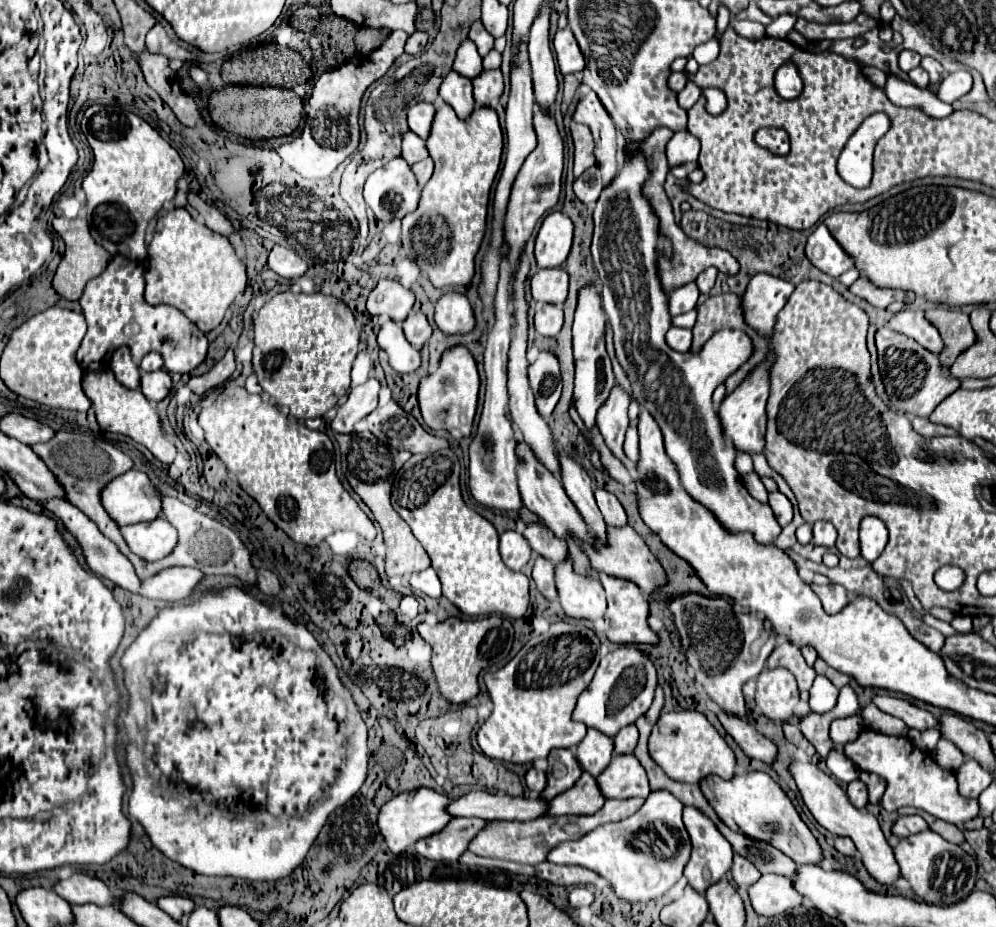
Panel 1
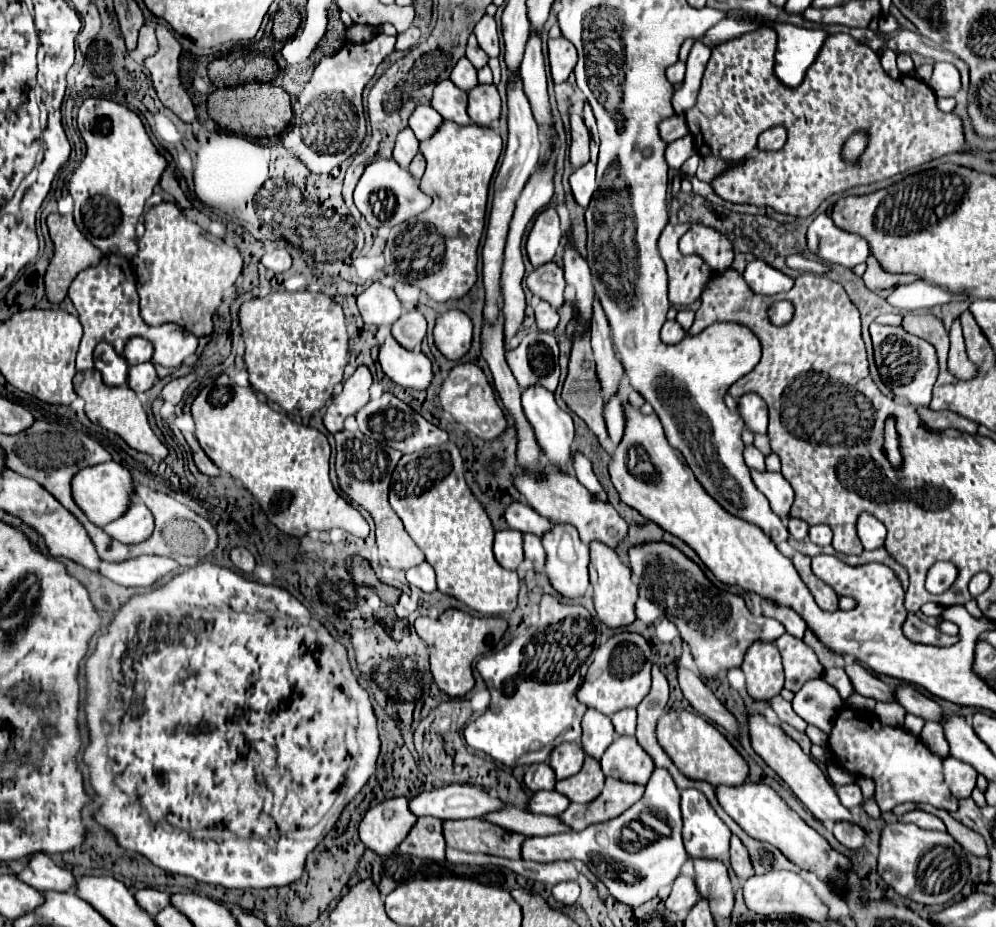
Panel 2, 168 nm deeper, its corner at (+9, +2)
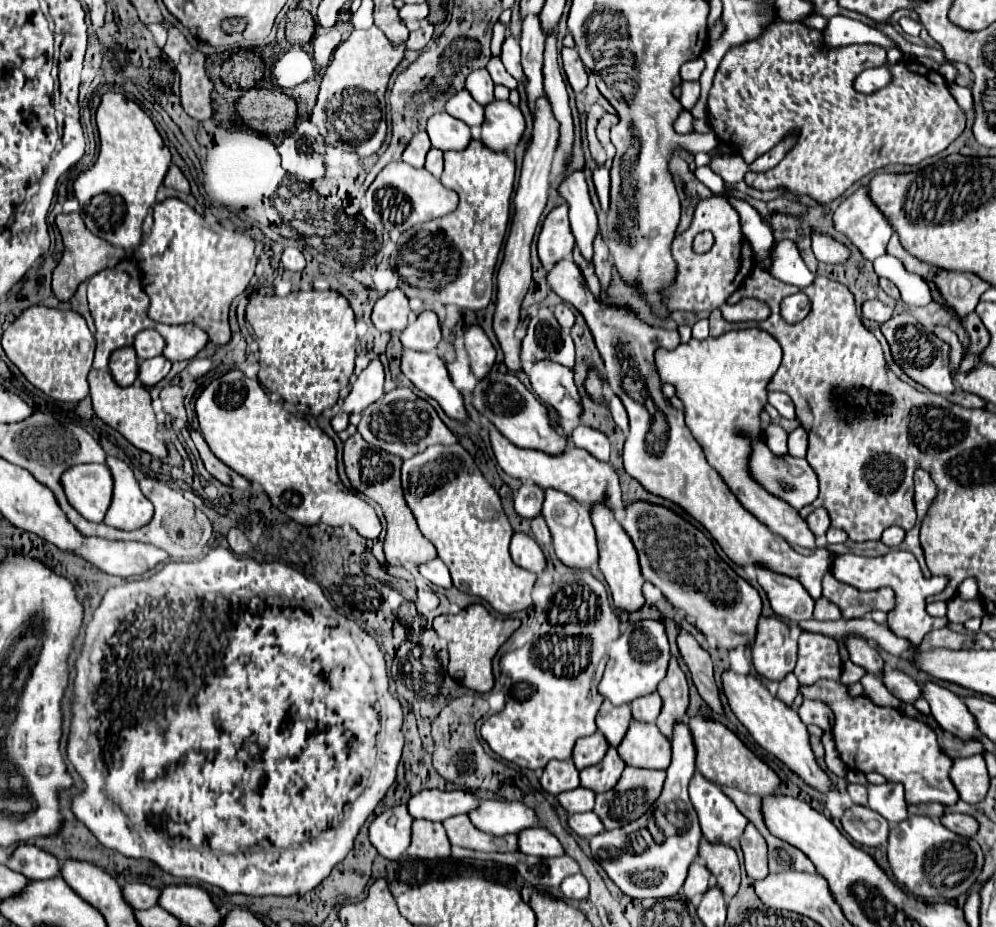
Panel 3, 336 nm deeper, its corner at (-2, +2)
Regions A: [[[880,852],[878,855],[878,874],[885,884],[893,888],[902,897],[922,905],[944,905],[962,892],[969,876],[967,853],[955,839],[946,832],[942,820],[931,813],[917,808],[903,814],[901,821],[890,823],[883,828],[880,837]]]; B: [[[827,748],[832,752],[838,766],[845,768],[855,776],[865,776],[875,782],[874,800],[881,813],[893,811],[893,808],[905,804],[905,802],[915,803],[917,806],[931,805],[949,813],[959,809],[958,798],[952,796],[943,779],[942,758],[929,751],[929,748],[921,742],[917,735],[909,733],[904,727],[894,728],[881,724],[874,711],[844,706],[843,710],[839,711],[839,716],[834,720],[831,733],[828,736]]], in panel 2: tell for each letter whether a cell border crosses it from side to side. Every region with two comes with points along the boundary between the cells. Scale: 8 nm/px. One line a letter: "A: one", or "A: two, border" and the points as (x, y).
A: two, border (900, 822), (915, 823), (923, 828), (945, 831)
B: one

